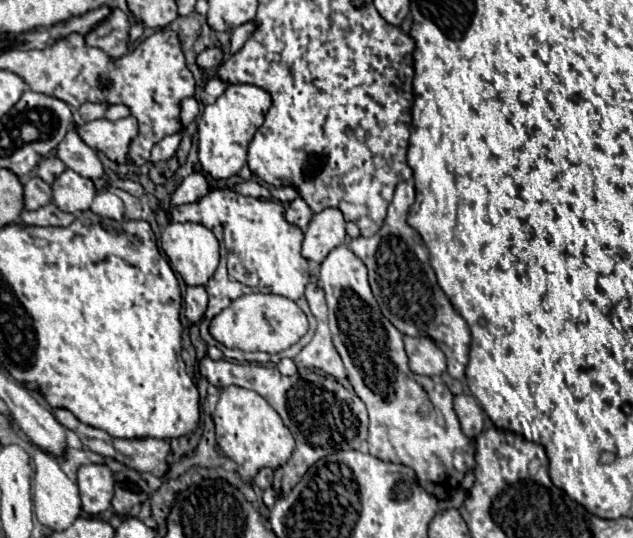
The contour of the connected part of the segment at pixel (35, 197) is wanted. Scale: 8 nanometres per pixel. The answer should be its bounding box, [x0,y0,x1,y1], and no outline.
[24,176,52,210]

